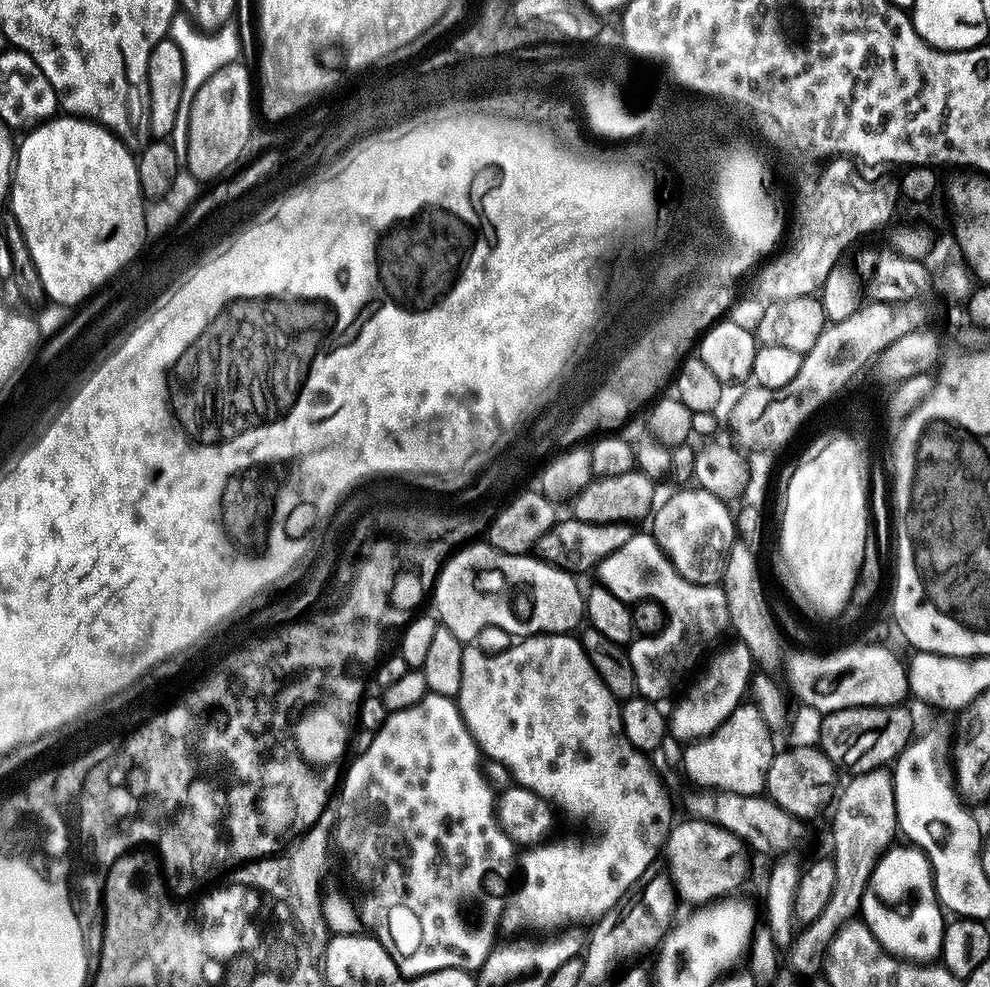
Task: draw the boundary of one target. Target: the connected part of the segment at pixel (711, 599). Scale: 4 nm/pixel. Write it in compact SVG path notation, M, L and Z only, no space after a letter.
M637 531L626 546L614 550L614 554L596 565L594 572L598 580L612 580L612 576L656 576L656 588L652 588L652 592L656 592L656 600L663 606L666 618L671 620L672 628L688 624L688 644L696 644L700 636L713 636L719 641L723 632L729 631L727 595L723 587L695 584L684 578L660 548L651 531Z

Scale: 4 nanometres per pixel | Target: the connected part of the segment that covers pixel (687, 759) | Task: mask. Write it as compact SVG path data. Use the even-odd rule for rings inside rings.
M739 704L734 714L730 714L730 718L718 726L718 730L703 740L691 741L683 749L682 771L696 783L693 785L704 790L759 796L768 783L768 771L774 755L772 739L774 733L763 720L756 704Z

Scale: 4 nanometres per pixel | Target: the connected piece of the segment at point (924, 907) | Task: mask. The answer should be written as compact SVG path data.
M908 842L900 843L893 843L892 847L886 849L881 854L880 861L874 866L872 877L864 887L859 915L889 955L927 966L940 960L946 913L936 898L936 885L932 875L932 865L928 863L927 852Z

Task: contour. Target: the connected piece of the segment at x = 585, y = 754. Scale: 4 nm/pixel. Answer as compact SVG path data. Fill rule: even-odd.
M575 635L525 636L496 653L472 647L476 646L465 647L462 654L462 686L454 699L481 753L488 760L506 766L519 787L538 794L553 809L560 811L561 808L572 816L589 820L601 832L600 848L567 848L564 844L544 842L519 853L520 889L517 892L515 889L504 905L503 931L512 932L515 928L562 930L567 926L580 926L576 924L586 920L599 921L645 879L647 868L655 862L656 856L658 860L667 844L674 823L668 792L659 774L652 769L648 761L651 759L630 746L622 730L621 701L606 690L606 682L602 682L594 666L590 666L584 645Z

